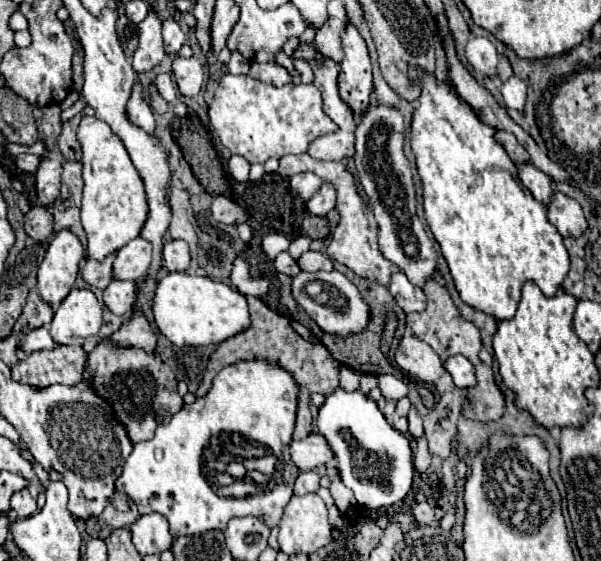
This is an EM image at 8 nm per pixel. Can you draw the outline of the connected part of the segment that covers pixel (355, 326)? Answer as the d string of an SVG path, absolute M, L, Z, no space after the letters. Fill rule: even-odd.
M301 271L299 275L293 277L293 285L291 285L291 291L293 291L293 297L297 299L297 303L305 309L305 313L329 335L335 335L335 337L349 337L349 335L359 335L361 331L365 331L369 327L369 321L371 321L371 309L367 305L367 301L363 299L363 295L359 293L357 285L351 283L343 273L339 271L315 271L315 273L307 273L307 271ZM311 281L323 281L327 285L333 285L339 289L341 295L345 295L345 301L347 301L347 307L345 309L337 309L333 305L319 305L315 303L307 293L305 293L305 285L311 283Z

